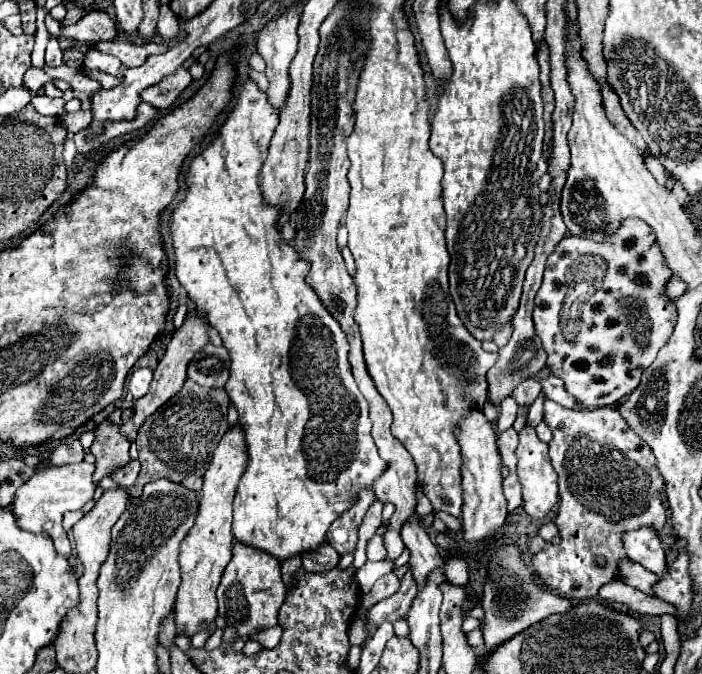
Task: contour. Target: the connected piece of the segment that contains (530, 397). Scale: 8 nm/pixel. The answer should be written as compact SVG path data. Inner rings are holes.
M524 379L512 393L512 397L518 401L518 405L530 405L540 393L540 381L538 379Z

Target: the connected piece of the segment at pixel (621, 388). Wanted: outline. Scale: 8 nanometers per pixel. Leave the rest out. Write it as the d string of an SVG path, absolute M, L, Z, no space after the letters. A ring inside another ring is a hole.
M640 219L622 221L616 235L602 243L566 235L548 257L542 287L534 301L534 327L548 355L546 365L550 365L552 373L564 381L568 393L574 395L584 409L610 407L618 403L622 395L632 393L638 387L644 369L656 359L656 353L668 341L672 325L676 323L676 309L672 301L662 297L662 289L670 275L672 273L666 269L658 245L654 245L652 231ZM638 317L650 323L644 343L640 343L634 333Z

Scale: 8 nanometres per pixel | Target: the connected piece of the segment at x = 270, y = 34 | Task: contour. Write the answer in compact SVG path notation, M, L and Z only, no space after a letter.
M290 7L288 13L284 13L276 21L268 21L268 25L256 35L256 47L258 47L258 53L266 61L266 77L270 81L268 101L278 113L282 111L284 101L288 97L288 89L290 89L290 73L288 73L288 69L290 69L290 63L292 63L292 59L296 55L296 45L298 45L298 35L296 35L298 17L300 17L298 7Z

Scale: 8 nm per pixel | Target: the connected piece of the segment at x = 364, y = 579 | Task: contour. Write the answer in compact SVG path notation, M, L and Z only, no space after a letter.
M367 561L366 564L357 571L356 575L357 583L360 585L361 591L368 593L374 583L382 577L382 575L391 572L393 567L393 561Z

